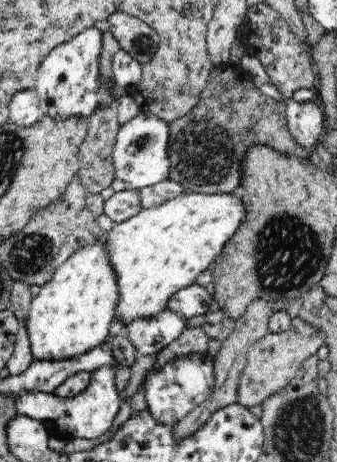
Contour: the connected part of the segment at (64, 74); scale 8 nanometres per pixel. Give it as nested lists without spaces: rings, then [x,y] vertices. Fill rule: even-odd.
[[[97,26],[85,28],[73,39],[59,44],[53,48],[46,58],[40,63],[35,76],[33,90],[36,92],[42,113],[54,119],[70,119],[73,117],[87,119],[92,116],[99,107],[104,107],[107,102],[120,101],[122,90],[115,83],[113,76],[112,82],[107,82],[101,78],[100,73],[100,54],[102,54],[103,31]],[[117,88],[117,93],[111,94],[112,89]]]

